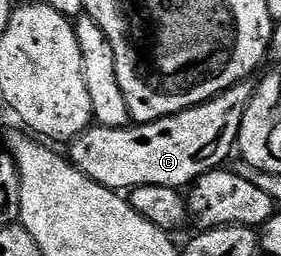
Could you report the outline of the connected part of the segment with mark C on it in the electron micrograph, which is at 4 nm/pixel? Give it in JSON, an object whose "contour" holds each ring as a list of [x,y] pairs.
{"contour":[[[247,78],[197,107],[188,107],[153,123],[127,127],[93,125],[71,140],[70,161],[82,174],[112,191],[128,193],[142,185],[187,188],[206,173],[227,164],[224,162],[237,146],[242,117],[254,92],[256,83]]]}

